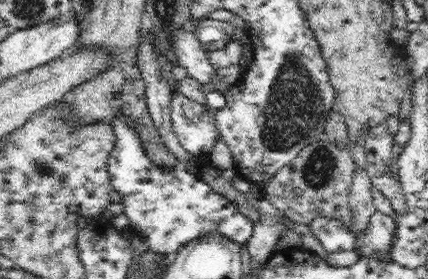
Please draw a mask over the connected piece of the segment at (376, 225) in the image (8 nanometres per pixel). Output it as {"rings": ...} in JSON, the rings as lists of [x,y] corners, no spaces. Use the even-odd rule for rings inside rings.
{"rings":[[[380,211],[372,215],[366,231],[358,234],[354,243],[354,249],[360,254],[362,261],[365,258],[373,259],[376,253],[382,253],[386,249],[390,250],[392,245],[390,236],[393,233],[395,221],[395,215],[387,216]]]}

